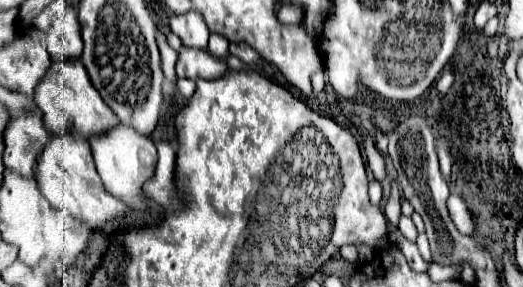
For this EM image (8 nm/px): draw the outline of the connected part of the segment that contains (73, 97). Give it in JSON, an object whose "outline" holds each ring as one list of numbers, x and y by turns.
{"outline":[[80,58,70,62,66,60,52,62,50,68,46,70,46,76,38,82,38,88,34,90,34,102,42,110,44,124,50,132,78,130,84,138,90,138,118,124,118,116,114,116,114,112,106,108,102,96,94,92,94,86,90,84,90,76,86,76,86,68,82,68]]}

